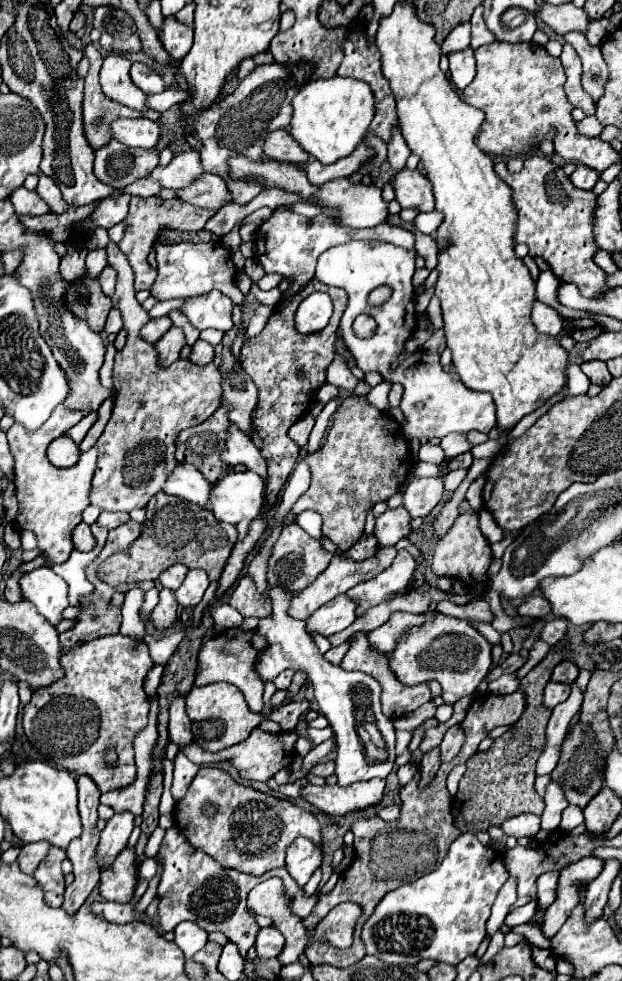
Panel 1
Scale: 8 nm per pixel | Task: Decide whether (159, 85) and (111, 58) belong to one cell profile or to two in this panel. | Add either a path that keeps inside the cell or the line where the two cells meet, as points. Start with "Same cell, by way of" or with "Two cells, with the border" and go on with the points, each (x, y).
Two cells, with the border (132, 63), (130, 69), (130, 77), (132, 78), (132, 81), (140, 89), (142, 89), (142, 91), (146, 95), (149, 96)

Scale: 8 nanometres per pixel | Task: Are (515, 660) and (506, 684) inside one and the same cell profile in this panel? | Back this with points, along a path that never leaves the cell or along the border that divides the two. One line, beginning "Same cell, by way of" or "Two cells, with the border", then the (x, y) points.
Two cells, with the border (489, 684), (492, 681), (500, 678), (502, 675), (512, 673), (516, 674)

